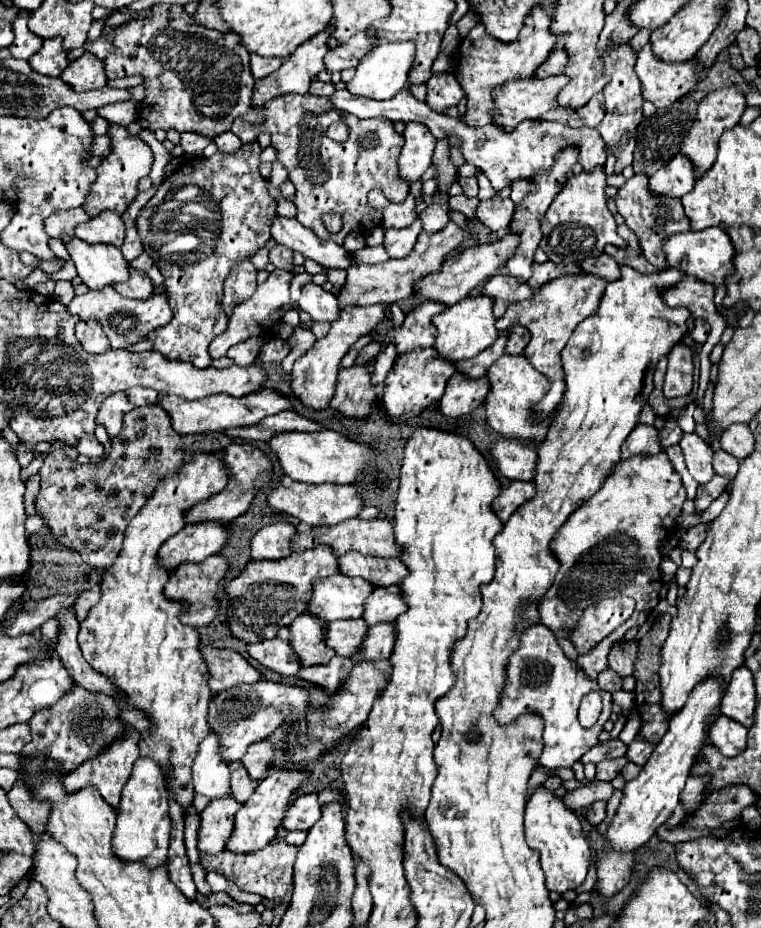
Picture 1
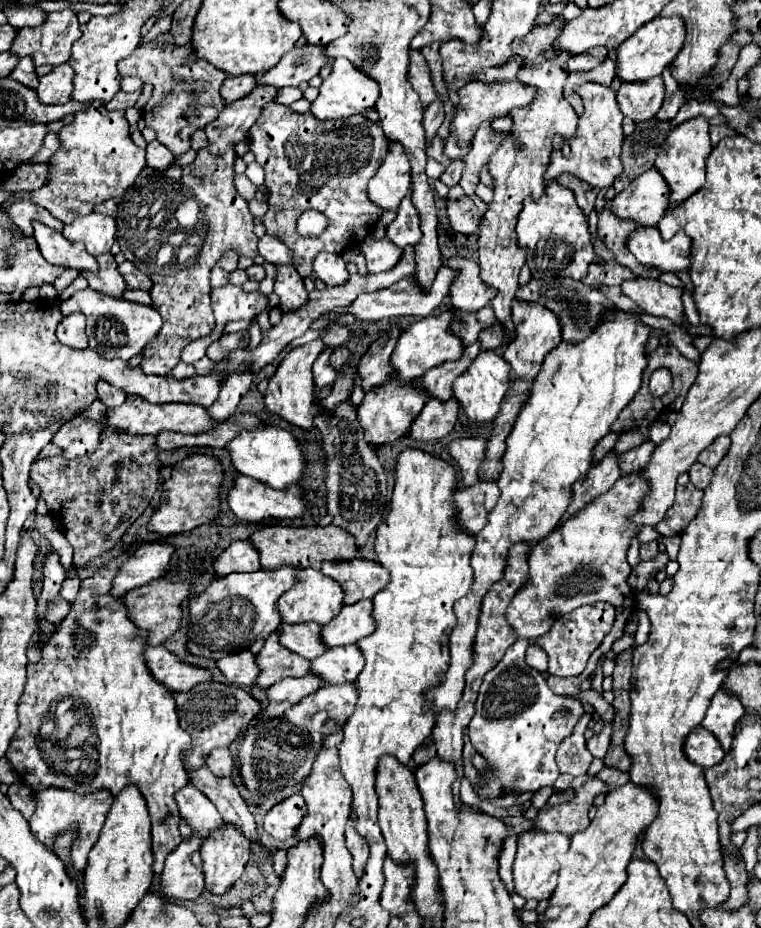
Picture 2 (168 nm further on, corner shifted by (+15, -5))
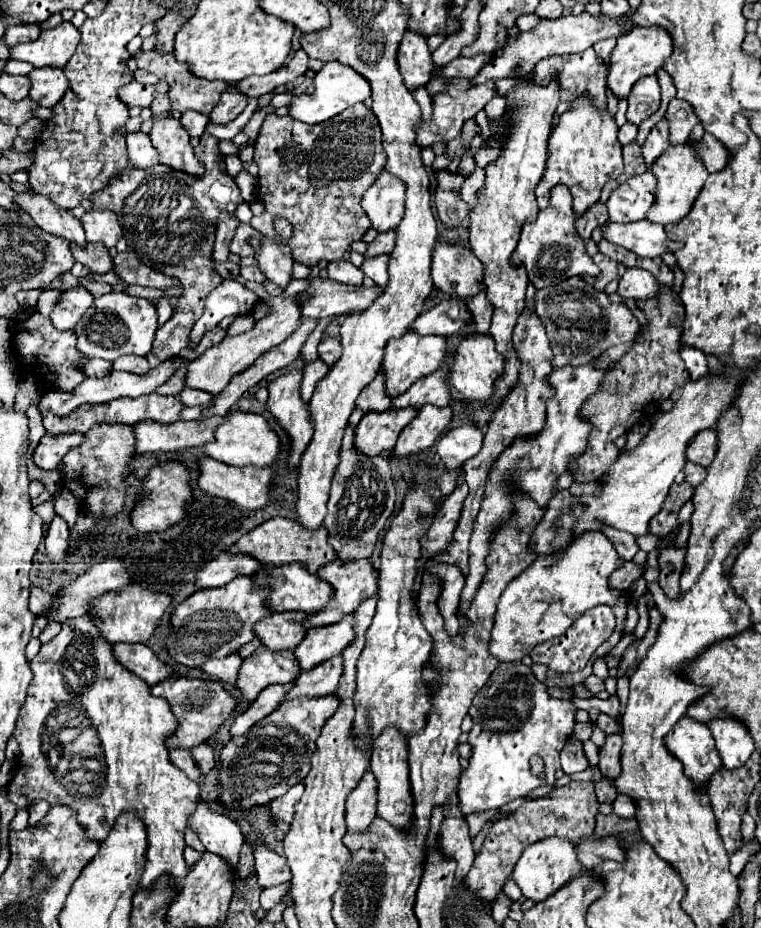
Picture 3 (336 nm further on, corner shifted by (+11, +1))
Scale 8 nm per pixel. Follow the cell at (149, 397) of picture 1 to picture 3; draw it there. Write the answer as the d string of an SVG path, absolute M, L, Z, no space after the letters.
M86 359L86 363L82 365L82 373L86 377L106 377L112 371L112 363L104 361L104 359Z

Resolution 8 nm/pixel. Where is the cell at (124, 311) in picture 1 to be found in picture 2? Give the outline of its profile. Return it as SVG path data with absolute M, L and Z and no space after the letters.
M92 289L76 291L68 301L62 301L58 309L64 317L72 315L74 311L82 311L86 315L86 335L90 339L90 349L102 353L102 357L108 357L108 359L120 357L128 361L130 357L140 353L144 345L150 343L162 327L162 317L156 309L148 305L130 303L126 299L114 299Z

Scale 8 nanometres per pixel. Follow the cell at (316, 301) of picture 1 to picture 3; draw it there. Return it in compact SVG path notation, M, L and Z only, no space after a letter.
M262 237L260 245L254 249L254 259L266 279L280 285L282 289L286 289L286 285L292 281L294 259L290 255L288 245L278 243L270 237Z

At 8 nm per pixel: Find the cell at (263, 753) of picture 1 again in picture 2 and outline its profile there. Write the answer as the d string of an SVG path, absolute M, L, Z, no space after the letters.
M216 749L208 755L206 759L206 765L208 769L218 775L218 777L230 777L234 767L236 767L236 759L234 755L230 753L230 749Z

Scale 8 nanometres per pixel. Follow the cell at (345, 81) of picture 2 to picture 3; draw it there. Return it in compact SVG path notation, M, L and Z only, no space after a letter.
M330 61L316 73L316 77L314 77L314 93L296 95L290 101L288 115L292 119L296 119L296 121L316 125L316 123L322 123L322 121L342 113L344 109L348 109L354 103L360 103L360 101L364 101L368 97L370 97L370 87L368 87L368 81L364 77L360 77L360 73L352 71L348 65L342 65L338 61Z

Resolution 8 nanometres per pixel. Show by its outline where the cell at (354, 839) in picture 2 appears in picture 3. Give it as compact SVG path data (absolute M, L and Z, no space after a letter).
M366 771L356 789L346 799L346 825L348 831L364 831L376 817L376 779L372 771Z

